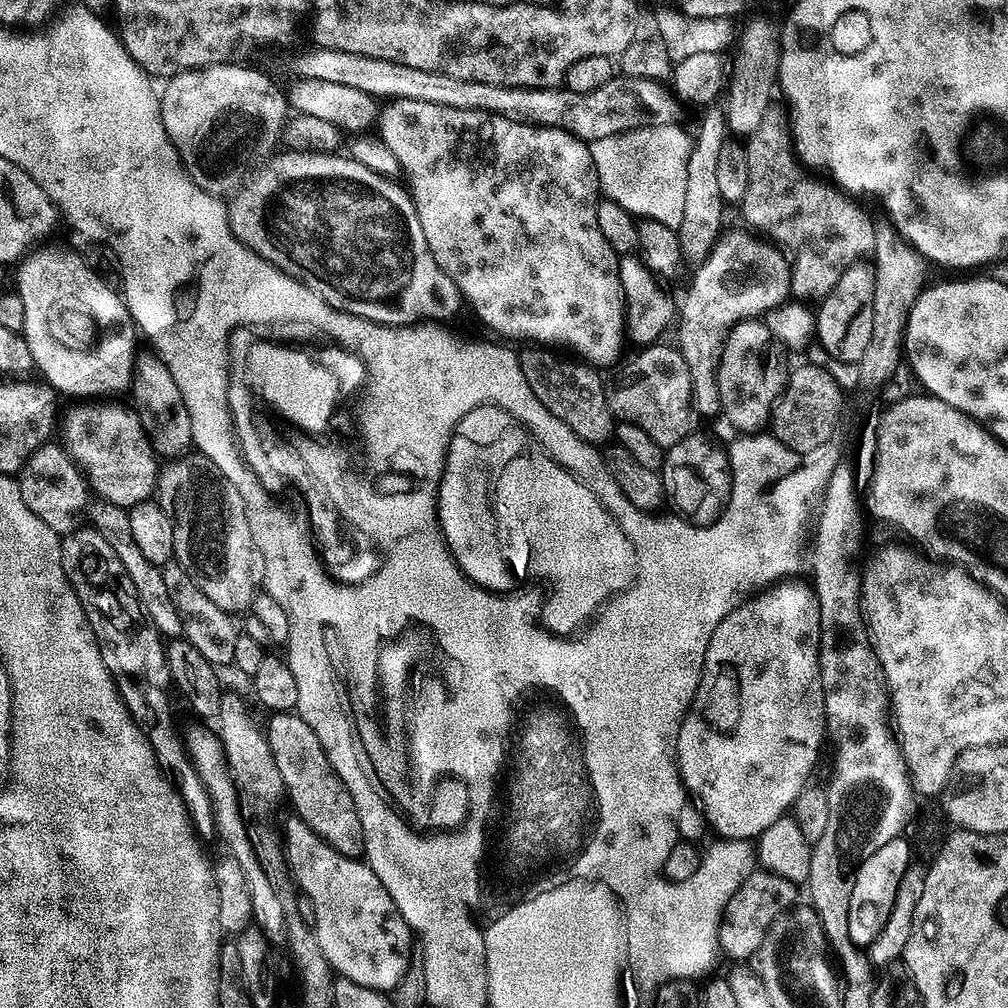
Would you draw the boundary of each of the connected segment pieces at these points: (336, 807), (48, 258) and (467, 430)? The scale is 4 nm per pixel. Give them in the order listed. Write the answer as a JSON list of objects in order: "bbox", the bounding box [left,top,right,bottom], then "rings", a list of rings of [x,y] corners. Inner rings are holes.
[{"bbox":[266,711,364,857],"rings":[[[295,711],[278,712],[267,717],[268,728],[266,726],[266,735],[268,745],[270,746],[270,754],[274,754],[274,762],[278,766],[278,774],[282,774],[282,782],[284,783],[284,791],[286,793],[287,803],[292,803],[295,819],[302,821],[306,827],[314,834],[318,834],[318,838],[322,838],[325,844],[329,844],[334,850],[338,850],[338,854],[343,856],[363,857],[364,839],[362,838],[362,822],[358,822],[358,810],[354,810],[354,798],[350,798],[350,790],[346,790],[346,786],[342,786],[342,778],[338,778],[338,774],[334,774],[334,766],[330,766],[330,758],[326,758],[326,750],[322,750],[322,742],[318,742],[318,736],[314,734],[314,730],[310,730],[310,726],[306,726],[306,722],[302,722],[302,718],[296,715]]]},{"bbox":[14,248,138,398],"rings":[[[40,248],[29,251],[27,255],[19,261],[16,272],[16,284],[14,284],[14,291],[16,291],[22,298],[22,315],[26,318],[24,323],[24,331],[22,333],[26,346],[30,346],[30,358],[32,359],[35,371],[42,377],[43,383],[49,384],[50,387],[55,388],[57,393],[68,396],[76,396],[72,398],[108,398],[111,392],[127,393],[132,386],[132,371],[134,370],[134,362],[136,361],[136,354],[138,351],[138,329],[136,323],[132,320],[132,315],[128,312],[128,307],[124,304],[123,295],[119,291],[116,292],[103,280],[101,273],[97,269],[91,268],[87,264],[85,257],[79,252],[71,252],[68,248]]]},{"bbox":[438,404,636,637],"rings":[[[483,404],[474,410],[470,410],[470,414],[466,414],[460,419],[460,425],[456,427],[456,431],[452,434],[448,456],[444,460],[444,474],[440,477],[438,515],[440,517],[440,528],[444,531],[444,541],[448,543],[448,549],[452,552],[453,558],[456,559],[456,564],[463,568],[464,575],[469,580],[473,580],[481,588],[486,588],[493,594],[507,594],[521,582],[524,582],[524,568],[528,568],[528,572],[536,572],[536,582],[548,583],[548,590],[546,589],[546,595],[543,597],[543,608],[539,619],[544,627],[556,636],[571,637],[574,632],[572,628],[583,629],[586,621],[584,622],[580,616],[595,617],[601,605],[611,600],[613,596],[620,595],[636,579],[636,551],[630,542],[630,538],[626,538],[626,534],[618,526],[616,517],[600,505],[598,498],[586,485],[574,479],[572,474],[562,466],[555,464],[540,449],[540,445],[528,435],[524,425],[516,423],[511,414],[505,412],[503,408]],[[508,532],[524,532],[524,536],[520,536],[520,540],[528,540],[528,544],[520,544],[520,548],[524,548],[524,552],[508,552]]]}]

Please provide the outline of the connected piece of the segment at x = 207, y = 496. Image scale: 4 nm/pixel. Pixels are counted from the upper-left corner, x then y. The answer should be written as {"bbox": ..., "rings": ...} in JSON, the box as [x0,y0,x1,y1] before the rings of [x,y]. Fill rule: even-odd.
{"bbox":[155,450,264,614],"rings":[[[189,450],[183,456],[161,463],[156,477],[155,499],[172,515],[174,559],[198,582],[198,590],[229,614],[247,613],[264,582],[262,550],[250,534],[246,506],[238,486],[201,452]]]}

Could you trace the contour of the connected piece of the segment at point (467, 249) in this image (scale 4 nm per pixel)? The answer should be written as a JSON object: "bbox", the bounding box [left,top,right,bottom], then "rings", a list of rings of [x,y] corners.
{"bbox":[378,98,626,370],"rings":[[[402,98],[402,99],[401,99],[401,100],[388,100],[388,101],[387,101],[387,103],[385,103],[385,104],[384,104],[384,105],[383,105],[383,107],[381,107],[381,108],[380,108],[380,109],[379,109],[379,119],[378,119],[378,135],[379,135],[379,137],[380,137],[380,139],[381,139],[381,140],[384,140],[384,141],[385,141],[385,142],[386,142],[386,146],[390,146],[390,151],[392,151],[392,153],[393,153],[393,154],[394,154],[394,158],[398,158],[398,162],[399,162],[399,163],[400,163],[400,170],[401,170],[401,173],[402,173],[402,176],[403,176],[403,179],[405,179],[405,178],[406,178],[406,179],[408,179],[408,181],[406,181],[406,187],[407,187],[407,189],[408,189],[408,191],[409,191],[409,193],[410,193],[410,195],[411,195],[411,197],[412,197],[412,201],[413,201],[413,202],[414,202],[414,206],[415,206],[415,207],[416,207],[416,213],[417,213],[417,214],[418,214],[418,222],[422,222],[422,234],[426,234],[426,242],[427,242],[427,243],[428,243],[428,245],[429,245],[429,246],[430,246],[430,254],[431,254],[431,255],[432,255],[432,257],[433,257],[433,258],[434,258],[434,262],[438,262],[438,266],[439,266],[439,267],[440,267],[440,268],[441,268],[441,270],[442,270],[442,271],[444,271],[444,273],[445,273],[445,274],[447,274],[447,275],[448,275],[448,277],[449,277],[449,278],[450,278],[450,279],[451,279],[451,280],[452,280],[452,281],[453,281],[453,282],[454,282],[454,286],[455,286],[455,287],[456,287],[456,289],[458,289],[458,290],[459,290],[459,291],[460,291],[460,295],[461,295],[461,297],[462,297],[462,300],[463,300],[463,303],[464,303],[464,304],[465,304],[465,305],[467,305],[467,307],[468,307],[468,304],[469,304],[469,306],[470,306],[470,307],[472,307],[472,312],[473,312],[473,314],[474,314],[474,315],[476,315],[476,316],[477,316],[477,318],[478,318],[478,319],[480,319],[480,320],[481,320],[481,322],[482,322],[482,323],[484,323],[484,324],[485,324],[485,326],[486,326],[486,327],[488,327],[488,328],[489,328],[489,330],[490,330],[490,331],[492,331],[492,332],[497,332],[497,334],[498,334],[498,335],[500,335],[500,336],[505,336],[505,338],[504,338],[504,337],[500,337],[500,338],[503,338],[503,339],[504,339],[504,340],[505,340],[505,341],[508,341],[508,340],[528,340],[528,341],[524,341],[524,342],[531,342],[531,343],[532,343],[532,344],[533,344],[533,345],[536,345],[536,346],[556,346],[556,345],[552,345],[552,344],[561,344],[561,346],[562,346],[562,347],[564,347],[564,348],[569,348],[569,350],[570,350],[570,351],[572,351],[572,352],[577,352],[577,354],[578,354],[578,355],[580,355],[580,356],[577,356],[577,357],[579,357],[579,359],[580,359],[580,360],[581,360],[581,361],[583,361],[583,363],[585,363],[585,364],[590,364],[590,365],[593,365],[593,366],[595,366],[595,367],[596,367],[596,368],[597,368],[597,369],[600,369],[600,370],[604,370],[604,367],[606,367],[606,366],[607,366],[607,364],[612,364],[612,363],[614,363],[614,362],[615,362],[615,360],[616,360],[616,359],[618,359],[618,358],[619,358],[619,356],[620,356],[620,351],[622,351],[622,350],[623,350],[623,348],[624,348],[624,344],[625,344],[625,345],[626,345],[626,321],[625,321],[625,318],[624,318],[624,291],[623,291],[623,290],[622,290],[622,286],[621,286],[621,285],[620,285],[620,256],[619,256],[619,255],[618,255],[618,253],[616,253],[616,252],[615,252],[615,251],[614,251],[614,250],[613,250],[613,248],[612,248],[612,247],[611,247],[611,246],[610,246],[610,242],[606,242],[606,237],[604,237],[604,236],[603,236],[603,234],[602,234],[602,230],[598,230],[598,218],[597,218],[597,217],[596,217],[596,202],[597,202],[597,199],[598,199],[598,197],[599,197],[599,196],[600,196],[600,195],[601,195],[601,191],[600,191],[600,186],[599,186],[599,180],[598,180],[598,178],[597,178],[597,177],[596,177],[596,172],[595,172],[595,166],[594,166],[594,160],[593,160],[593,158],[591,158],[591,150],[590,150],[590,148],[589,148],[589,145],[588,145],[588,144],[587,144],[587,143],[585,143],[585,141],[582,141],[582,140],[579,140],[579,139],[578,139],[578,137],[577,137],[577,136],[575,136],[575,135],[574,135],[574,134],[570,134],[570,133],[569,133],[569,132],[567,132],[567,131],[566,131],[566,130],[562,130],[562,129],[561,129],[561,128],[551,128],[551,127],[550,127],[550,126],[542,126],[542,125],[541,125],[541,124],[527,124],[527,123],[526,123],[526,122],[522,122],[522,121],[521,121],[521,120],[511,120],[511,119],[510,119],[510,118],[506,118],[506,117],[505,117],[505,116],[503,116],[503,115],[502,115],[502,114],[494,114],[494,113],[493,113],[493,112],[487,112],[487,111],[486,111],[486,110],[458,110],[458,106],[438,106],[438,105],[437,105],[437,104],[435,104],[435,103],[434,103],[434,102],[418,102],[418,101],[417,101],[417,100],[415,100],[415,99],[414,99],[414,98]]]}

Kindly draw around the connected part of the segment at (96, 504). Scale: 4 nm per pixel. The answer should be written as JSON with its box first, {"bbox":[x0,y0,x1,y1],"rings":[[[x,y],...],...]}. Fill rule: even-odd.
{"bbox":[85,497,182,638],"rings":[[[95,497],[89,501],[85,508],[85,519],[87,523],[97,532],[102,534],[102,538],[113,547],[114,552],[122,562],[126,578],[134,583],[134,588],[138,591],[139,601],[142,602],[143,610],[147,614],[155,628],[166,638],[176,638],[182,634],[181,619],[174,607],[174,602],[167,593],[166,582],[163,569],[152,564],[143,557],[139,547],[135,544],[135,539],[131,532],[130,518],[127,509],[118,507],[116,503]]]}

